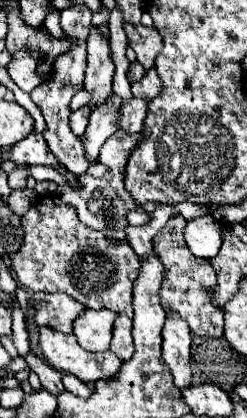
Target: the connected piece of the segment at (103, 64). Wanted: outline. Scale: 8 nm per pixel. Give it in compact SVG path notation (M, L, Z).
M90 25L90 35L86 37L86 43L88 43L88 65L86 65L84 89L94 93L90 105L96 107L112 95L112 77L114 77L112 49L110 49L110 39L102 35L94 25Z

